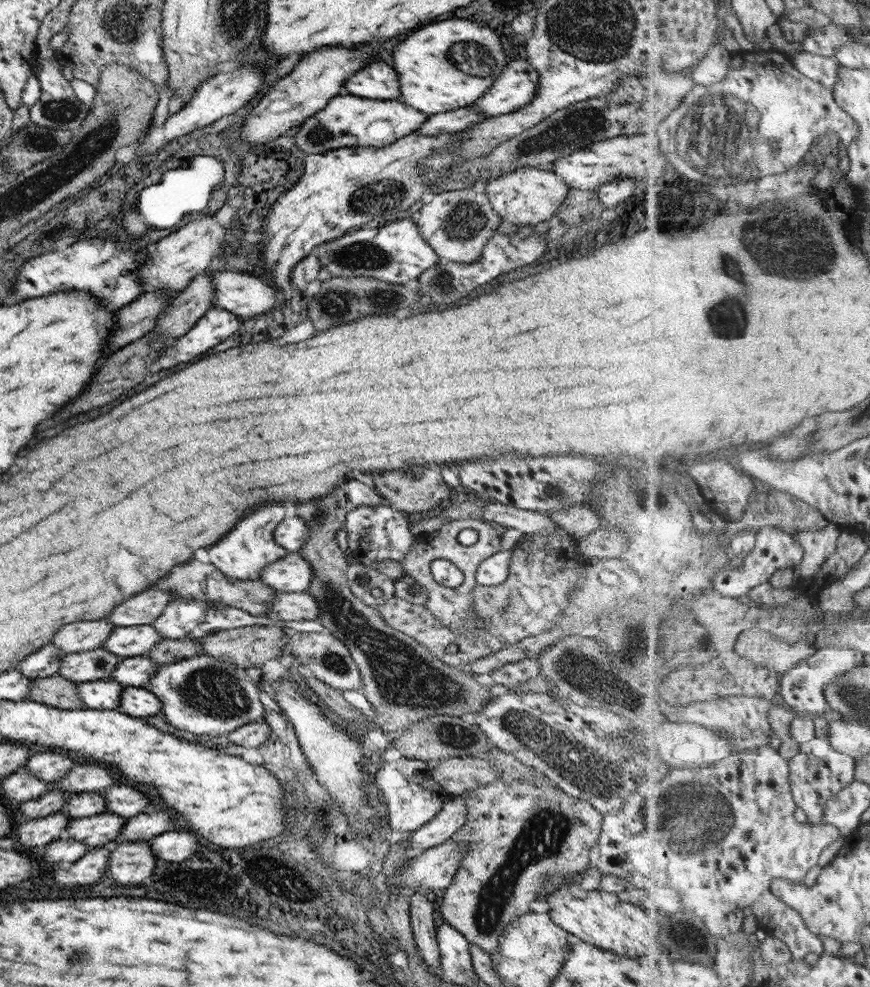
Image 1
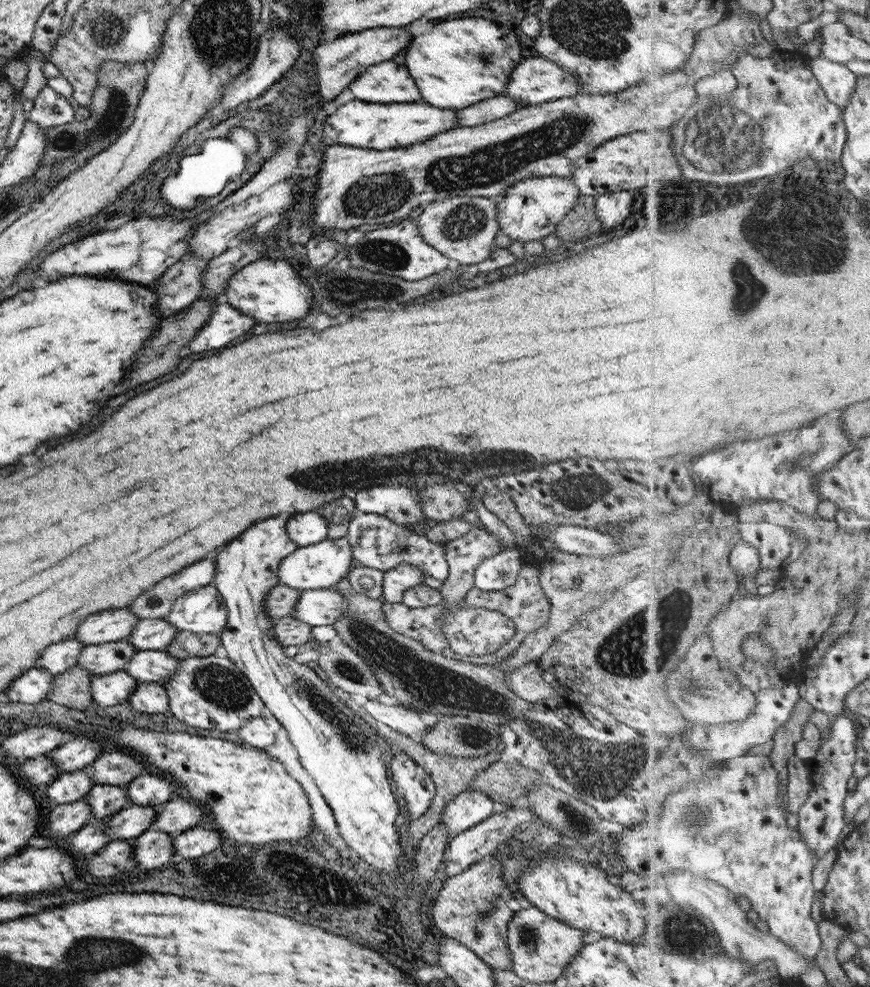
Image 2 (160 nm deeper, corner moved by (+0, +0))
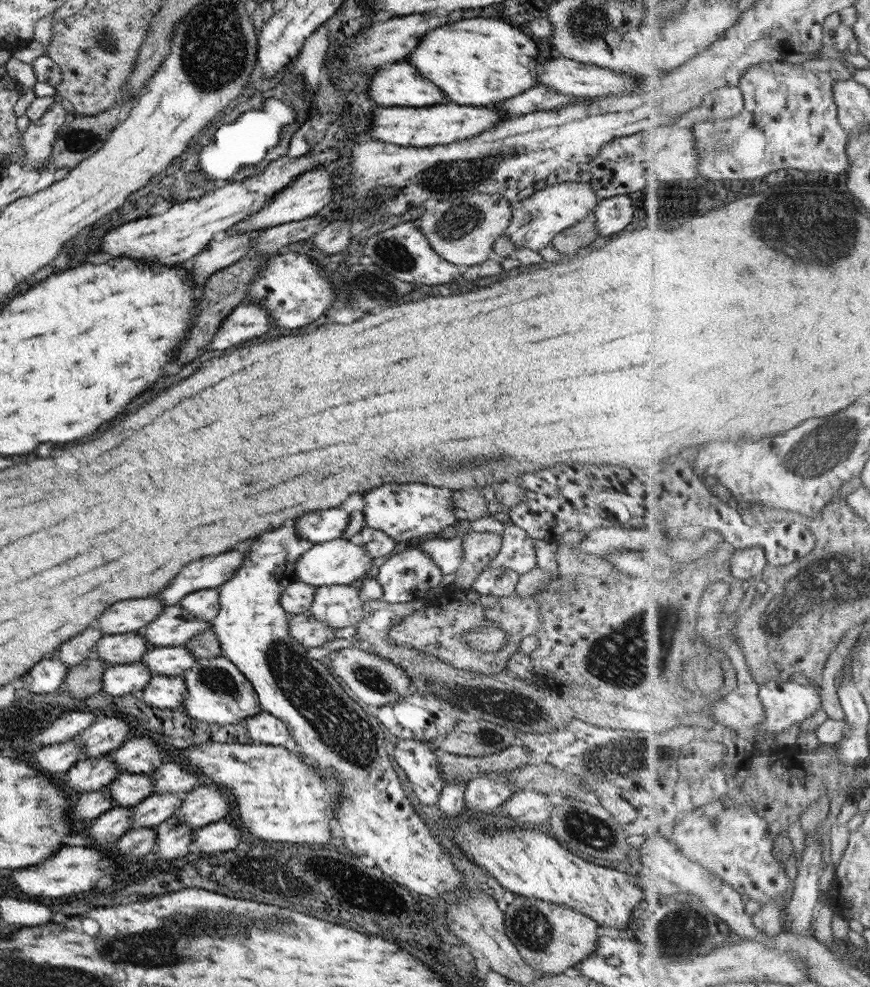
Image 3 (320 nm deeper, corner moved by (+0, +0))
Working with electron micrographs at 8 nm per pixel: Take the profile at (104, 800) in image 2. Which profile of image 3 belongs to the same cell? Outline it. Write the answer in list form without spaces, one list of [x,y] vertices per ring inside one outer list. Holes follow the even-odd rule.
[[[119,773],[106,787],[110,794],[110,804],[112,807],[119,804],[122,807],[132,807],[141,802],[146,796],[152,794],[152,784],[147,774],[139,773]]]

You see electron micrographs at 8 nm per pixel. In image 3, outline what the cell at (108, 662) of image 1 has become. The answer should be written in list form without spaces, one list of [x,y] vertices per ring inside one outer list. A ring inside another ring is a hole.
[[[141,632],[103,635],[96,644],[93,654],[107,665],[137,663],[148,652],[149,646]]]

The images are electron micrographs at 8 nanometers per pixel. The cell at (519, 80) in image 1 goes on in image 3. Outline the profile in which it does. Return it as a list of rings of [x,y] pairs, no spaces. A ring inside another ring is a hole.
[[[561,56],[545,61],[542,64],[541,72],[537,74],[536,84],[574,97],[592,98],[595,96],[607,96],[608,94],[621,94],[622,92],[633,90],[641,81],[641,79],[629,78],[627,74],[618,73],[608,68],[583,64]]]

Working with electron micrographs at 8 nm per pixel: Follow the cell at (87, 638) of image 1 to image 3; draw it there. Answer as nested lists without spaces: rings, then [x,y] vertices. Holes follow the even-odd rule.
[[[155,597],[127,599],[114,602],[92,624],[103,635],[139,632],[143,626],[157,618],[166,606]]]

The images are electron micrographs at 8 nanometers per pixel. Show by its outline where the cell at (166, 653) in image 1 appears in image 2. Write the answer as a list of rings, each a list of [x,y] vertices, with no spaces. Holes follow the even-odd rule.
[[[178,631],[165,651],[177,660],[203,658],[215,654],[215,648],[219,645],[219,638],[213,633]]]

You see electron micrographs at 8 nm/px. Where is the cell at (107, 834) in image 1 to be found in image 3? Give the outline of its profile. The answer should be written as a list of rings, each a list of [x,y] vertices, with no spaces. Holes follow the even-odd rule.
[[[151,794],[131,807],[131,829],[153,828],[167,820],[179,808],[182,795]]]

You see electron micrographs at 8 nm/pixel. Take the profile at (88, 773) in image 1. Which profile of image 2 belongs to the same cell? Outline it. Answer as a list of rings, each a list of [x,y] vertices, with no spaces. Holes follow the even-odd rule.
[[[108,750],[87,766],[94,784],[125,786],[144,773],[145,765],[135,754],[125,750]]]

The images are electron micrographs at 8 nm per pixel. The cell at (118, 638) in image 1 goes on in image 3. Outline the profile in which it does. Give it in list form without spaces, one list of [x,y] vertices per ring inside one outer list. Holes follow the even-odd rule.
[[[177,602],[166,606],[157,618],[140,630],[144,641],[151,647],[181,646],[192,636],[210,628],[210,622],[186,619],[184,610]]]

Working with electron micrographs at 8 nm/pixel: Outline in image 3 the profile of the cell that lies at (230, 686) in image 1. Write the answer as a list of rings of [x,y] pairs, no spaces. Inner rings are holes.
[[[221,655],[213,658],[197,658],[181,677],[186,686],[181,706],[191,718],[224,725],[244,723],[246,718],[261,711],[258,696],[251,683],[234,664]]]

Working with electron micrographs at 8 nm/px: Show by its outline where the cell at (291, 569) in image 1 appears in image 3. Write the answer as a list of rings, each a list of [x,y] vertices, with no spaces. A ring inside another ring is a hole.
[[[336,538],[327,542],[313,544],[307,553],[303,553],[295,563],[292,579],[319,586],[355,585],[369,575],[373,575],[375,567],[373,559],[365,550],[344,538]]]

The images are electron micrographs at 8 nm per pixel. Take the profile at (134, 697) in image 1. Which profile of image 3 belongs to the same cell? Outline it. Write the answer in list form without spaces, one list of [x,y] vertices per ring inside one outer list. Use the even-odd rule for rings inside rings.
[[[151,675],[145,688],[139,691],[138,697],[149,706],[173,709],[182,704],[185,693],[186,686],[180,675]]]

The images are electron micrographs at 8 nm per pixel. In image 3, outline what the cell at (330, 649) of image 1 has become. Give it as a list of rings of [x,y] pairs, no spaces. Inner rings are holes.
[[[354,647],[339,649],[331,654],[331,670],[343,689],[353,692],[359,702],[369,706],[383,706],[399,698],[411,698],[410,680],[402,668],[373,653]]]

